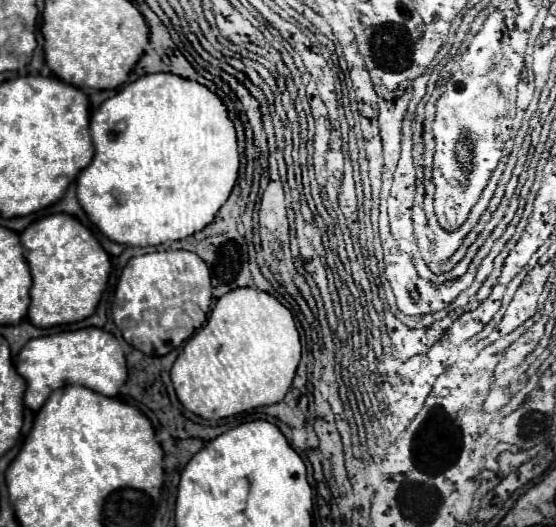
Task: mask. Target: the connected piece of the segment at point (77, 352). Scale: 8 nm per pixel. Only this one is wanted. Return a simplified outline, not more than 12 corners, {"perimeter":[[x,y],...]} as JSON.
{"perimeter":[[94,326],[34,338],[16,370],[24,404],[78,384],[116,396],[128,376],[110,332]]}

